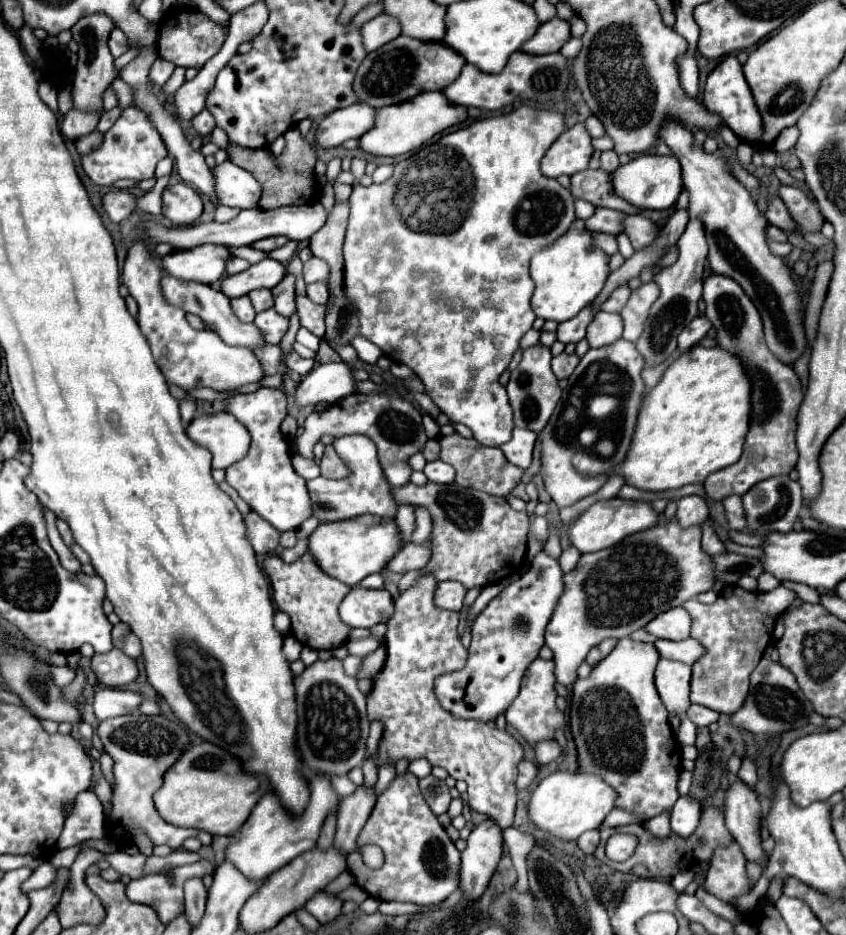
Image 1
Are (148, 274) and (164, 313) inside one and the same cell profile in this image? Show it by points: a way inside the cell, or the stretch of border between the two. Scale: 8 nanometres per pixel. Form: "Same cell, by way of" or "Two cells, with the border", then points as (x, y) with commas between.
Same cell, by way of (156, 293)

